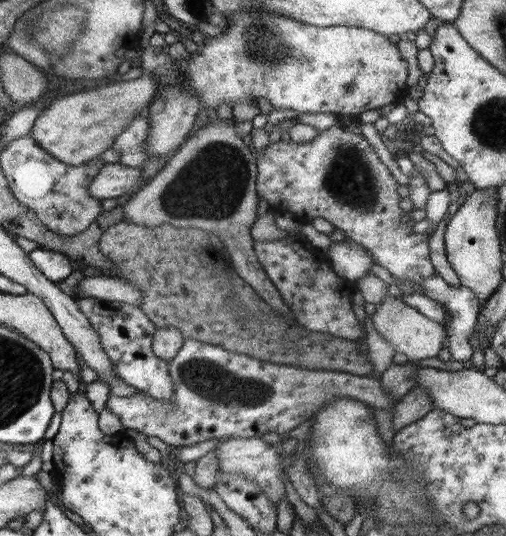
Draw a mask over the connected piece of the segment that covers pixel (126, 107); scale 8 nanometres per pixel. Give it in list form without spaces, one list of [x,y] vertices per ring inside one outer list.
[[[144,69],[138,79],[102,84],[90,92],[65,94],[38,114],[32,125],[31,138],[42,150],[71,167],[99,158],[111,148],[115,136],[126,128],[133,116],[145,112],[157,95],[159,84],[154,77]]]

